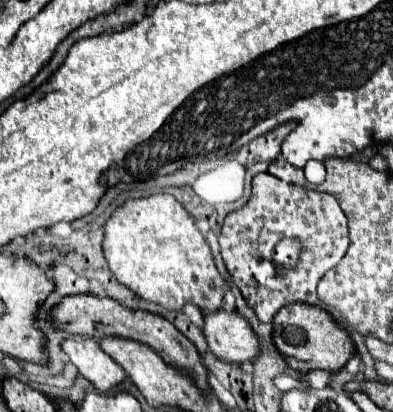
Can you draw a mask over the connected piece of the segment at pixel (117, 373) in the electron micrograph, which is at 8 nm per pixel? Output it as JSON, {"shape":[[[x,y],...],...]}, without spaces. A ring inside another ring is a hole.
{"shape":[[[85,337],[83,343],[65,339],[61,347],[69,361],[79,369],[79,373],[99,391],[111,391],[115,385],[127,379],[123,367],[119,367],[93,337]]]}

